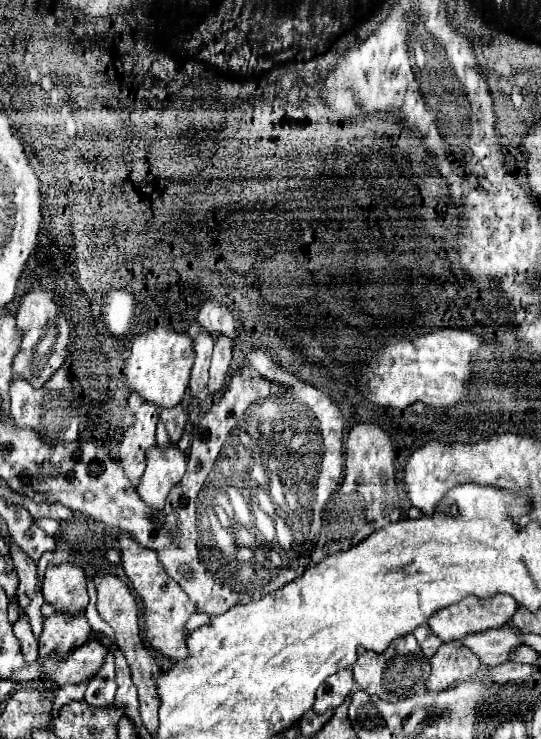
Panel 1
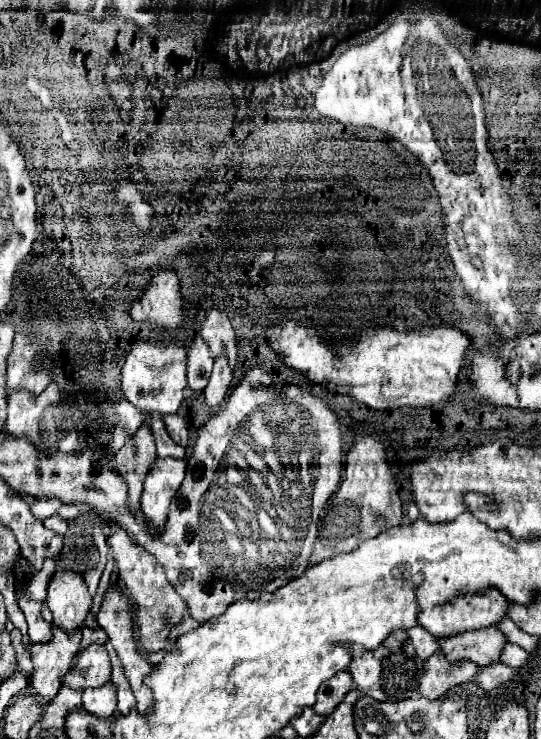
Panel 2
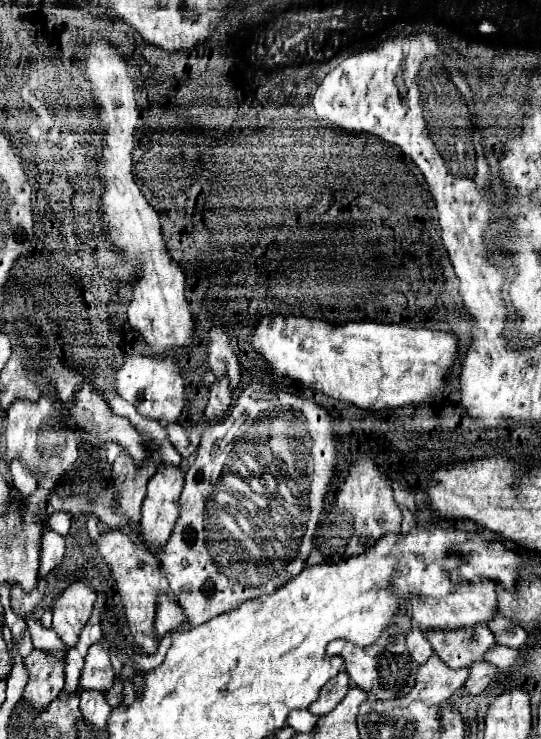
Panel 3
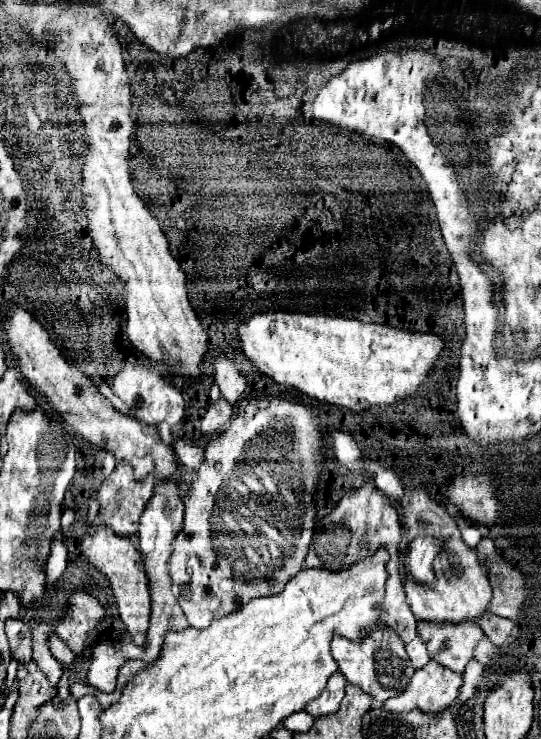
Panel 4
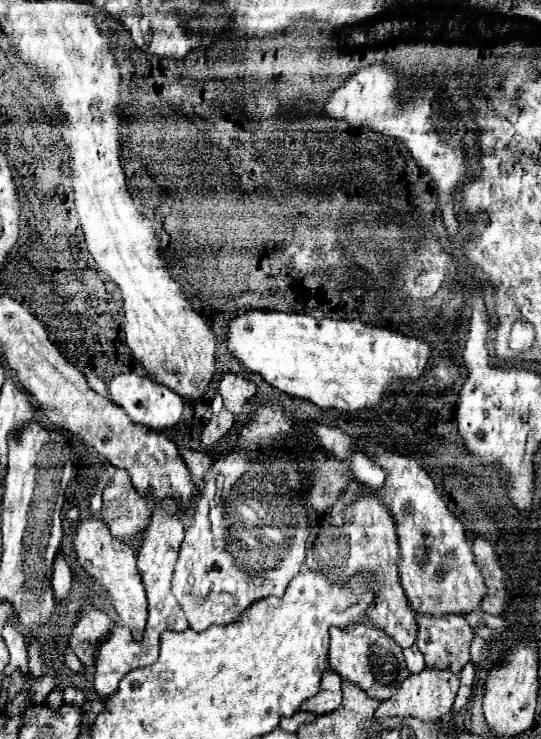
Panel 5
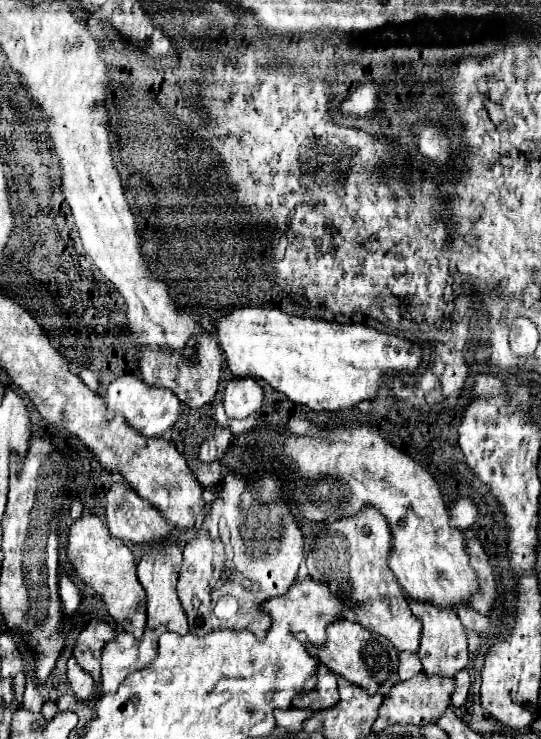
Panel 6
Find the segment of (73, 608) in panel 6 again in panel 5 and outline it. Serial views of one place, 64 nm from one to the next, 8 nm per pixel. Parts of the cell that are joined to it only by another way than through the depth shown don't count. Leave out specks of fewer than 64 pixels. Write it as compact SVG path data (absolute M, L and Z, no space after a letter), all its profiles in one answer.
M60 552L60 556L56 556L56 564L54 564L54 576L52 576L52 588L58 600L68 600L70 588L72 588L72 570L66 562L66 556Z

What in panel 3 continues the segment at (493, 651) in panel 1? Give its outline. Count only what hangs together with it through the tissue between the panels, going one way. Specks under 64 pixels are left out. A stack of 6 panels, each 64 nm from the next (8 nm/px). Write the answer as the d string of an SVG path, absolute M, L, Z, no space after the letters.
M464 626L454 630L424 630L432 650L450 668L468 668L484 658L484 652L494 646L494 634L482 626Z

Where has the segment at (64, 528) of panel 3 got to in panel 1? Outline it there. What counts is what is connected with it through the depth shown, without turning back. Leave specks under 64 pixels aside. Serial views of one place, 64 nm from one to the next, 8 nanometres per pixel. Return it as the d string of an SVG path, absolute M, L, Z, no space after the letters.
M40 518L38 520L40 528L44 528L44 532L52 534L52 536L58 536L62 532L62 522L60 520L52 520L52 518Z

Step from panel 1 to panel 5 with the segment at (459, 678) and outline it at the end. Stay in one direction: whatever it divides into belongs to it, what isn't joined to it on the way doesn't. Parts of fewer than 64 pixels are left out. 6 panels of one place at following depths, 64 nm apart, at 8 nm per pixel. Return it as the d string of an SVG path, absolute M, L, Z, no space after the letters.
M422 670L416 676L408 676L396 690L396 694L388 700L384 700L378 710L376 710L376 720L384 720L384 718L418 718L422 722L436 722L440 718L444 718L454 704L454 696L458 690L458 676L450 674L450 672L432 672L432 670Z

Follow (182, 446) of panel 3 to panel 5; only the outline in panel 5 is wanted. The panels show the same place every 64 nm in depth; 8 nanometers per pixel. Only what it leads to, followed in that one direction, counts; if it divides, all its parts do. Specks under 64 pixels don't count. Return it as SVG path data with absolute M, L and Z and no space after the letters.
M186 452L184 462L186 462L186 466L194 478L204 480L204 474L212 468L214 458L210 458L208 454L202 454L202 452Z

